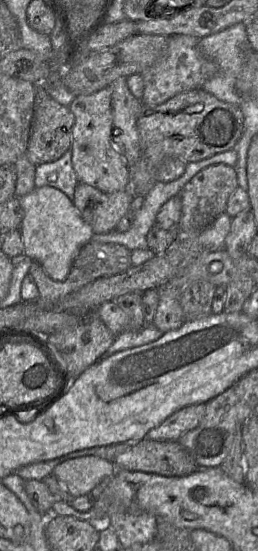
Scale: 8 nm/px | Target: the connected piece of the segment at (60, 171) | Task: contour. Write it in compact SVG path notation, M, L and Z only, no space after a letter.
M71 148L57 161L36 166L35 188L50 186L59 189L73 201L79 180L72 165Z

